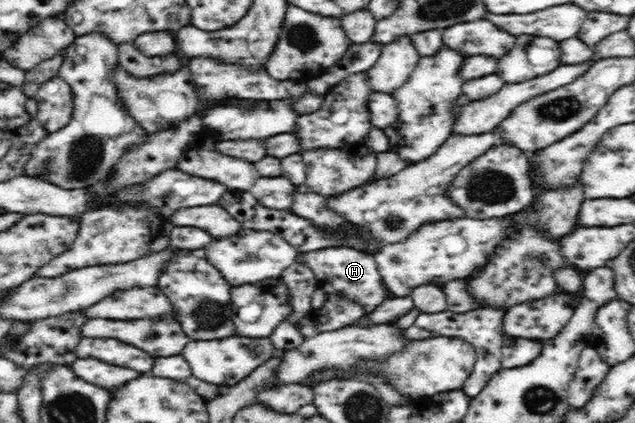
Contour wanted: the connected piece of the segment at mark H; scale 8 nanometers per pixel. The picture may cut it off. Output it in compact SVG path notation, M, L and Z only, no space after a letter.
M347 246L329 247L302 253L308 268L316 275L318 286L328 293L341 293L343 297L363 304L365 312L371 312L385 298L389 291L377 271L375 259L371 253L360 251Z

